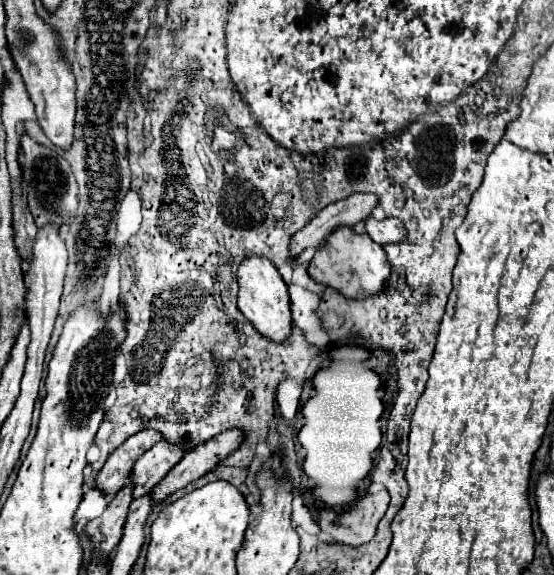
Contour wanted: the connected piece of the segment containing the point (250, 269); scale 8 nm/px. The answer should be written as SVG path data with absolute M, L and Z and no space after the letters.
M249 257L239 267L239 299L237 299L239 311L251 321L251 325L271 341L283 343L291 337L293 329L293 315L291 315L291 301L289 301L289 289L279 275L277 267L265 259L265 257Z

